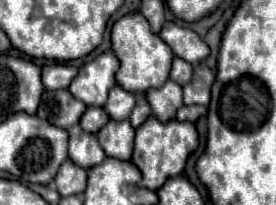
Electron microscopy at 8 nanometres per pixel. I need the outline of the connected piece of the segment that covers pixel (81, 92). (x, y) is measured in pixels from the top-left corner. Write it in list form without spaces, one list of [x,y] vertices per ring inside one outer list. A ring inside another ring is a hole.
[[[112,50],[100,54],[92,62],[86,62],[78,76],[70,84],[72,96],[82,100],[86,106],[104,106],[108,100],[108,92],[116,86],[114,74],[118,70],[118,58]]]

